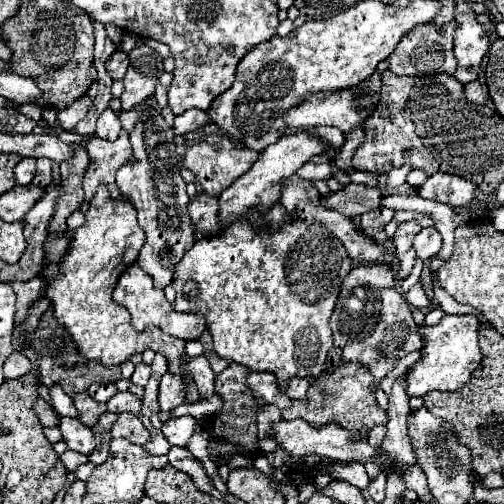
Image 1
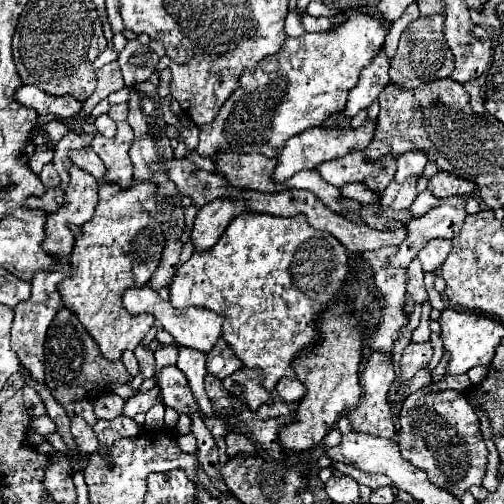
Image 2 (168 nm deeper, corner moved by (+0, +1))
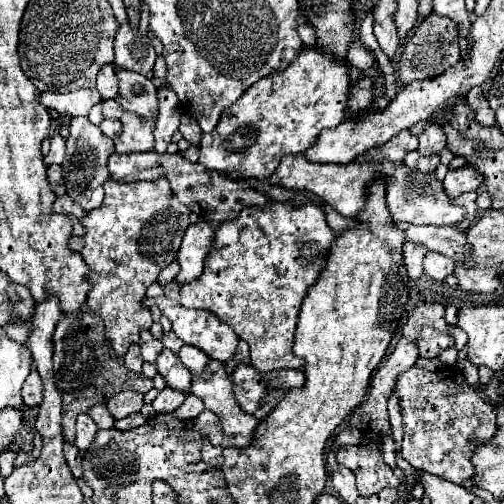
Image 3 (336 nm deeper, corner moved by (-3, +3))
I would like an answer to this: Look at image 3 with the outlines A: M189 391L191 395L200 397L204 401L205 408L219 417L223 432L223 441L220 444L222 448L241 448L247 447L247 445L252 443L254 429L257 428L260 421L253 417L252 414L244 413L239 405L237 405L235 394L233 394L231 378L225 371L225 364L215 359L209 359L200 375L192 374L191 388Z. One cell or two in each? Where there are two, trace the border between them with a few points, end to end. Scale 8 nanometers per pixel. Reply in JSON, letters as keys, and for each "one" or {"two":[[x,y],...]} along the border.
{"A":"one"}

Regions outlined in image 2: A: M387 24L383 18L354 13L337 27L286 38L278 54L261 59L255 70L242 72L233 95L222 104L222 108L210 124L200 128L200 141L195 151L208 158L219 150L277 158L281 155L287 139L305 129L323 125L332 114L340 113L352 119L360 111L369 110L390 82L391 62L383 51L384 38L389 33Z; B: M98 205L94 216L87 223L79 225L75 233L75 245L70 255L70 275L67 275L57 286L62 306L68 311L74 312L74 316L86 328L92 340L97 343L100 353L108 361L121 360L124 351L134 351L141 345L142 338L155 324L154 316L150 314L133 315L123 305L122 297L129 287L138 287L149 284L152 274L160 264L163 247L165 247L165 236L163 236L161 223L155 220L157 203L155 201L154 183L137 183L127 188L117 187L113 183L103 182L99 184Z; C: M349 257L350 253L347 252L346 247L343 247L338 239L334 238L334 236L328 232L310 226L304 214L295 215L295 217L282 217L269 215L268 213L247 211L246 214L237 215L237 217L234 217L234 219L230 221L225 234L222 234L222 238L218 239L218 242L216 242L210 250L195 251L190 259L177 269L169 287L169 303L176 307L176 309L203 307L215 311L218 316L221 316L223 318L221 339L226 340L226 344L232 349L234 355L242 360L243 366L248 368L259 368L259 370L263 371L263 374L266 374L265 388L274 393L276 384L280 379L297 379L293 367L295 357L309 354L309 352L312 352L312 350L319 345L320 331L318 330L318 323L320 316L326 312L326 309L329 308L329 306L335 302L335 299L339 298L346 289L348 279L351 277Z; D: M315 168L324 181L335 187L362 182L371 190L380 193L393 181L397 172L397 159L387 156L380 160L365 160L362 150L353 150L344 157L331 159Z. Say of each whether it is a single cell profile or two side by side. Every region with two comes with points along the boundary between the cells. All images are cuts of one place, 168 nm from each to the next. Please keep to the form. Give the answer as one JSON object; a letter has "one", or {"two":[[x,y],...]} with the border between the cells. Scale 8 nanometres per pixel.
{"A":{"two":[[382,51],[360,72],[359,79],[349,90],[348,100],[339,112]]},"B":"one","C":"one","D":"one"}

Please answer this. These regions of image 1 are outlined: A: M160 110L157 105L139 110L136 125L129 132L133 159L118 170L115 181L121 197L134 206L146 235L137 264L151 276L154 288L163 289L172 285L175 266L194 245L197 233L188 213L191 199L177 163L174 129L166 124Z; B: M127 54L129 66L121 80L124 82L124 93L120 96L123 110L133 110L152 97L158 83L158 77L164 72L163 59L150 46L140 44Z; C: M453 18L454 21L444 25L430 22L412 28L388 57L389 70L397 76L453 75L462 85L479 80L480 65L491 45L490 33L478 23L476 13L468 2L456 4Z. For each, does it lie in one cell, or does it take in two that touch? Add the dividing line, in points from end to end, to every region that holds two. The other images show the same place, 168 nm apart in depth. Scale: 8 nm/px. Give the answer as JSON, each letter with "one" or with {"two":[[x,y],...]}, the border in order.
{"A":"one","B":"one","C":{"two":[[452,22],[455,24],[452,37],[452,51],[456,61],[453,75]]}}

